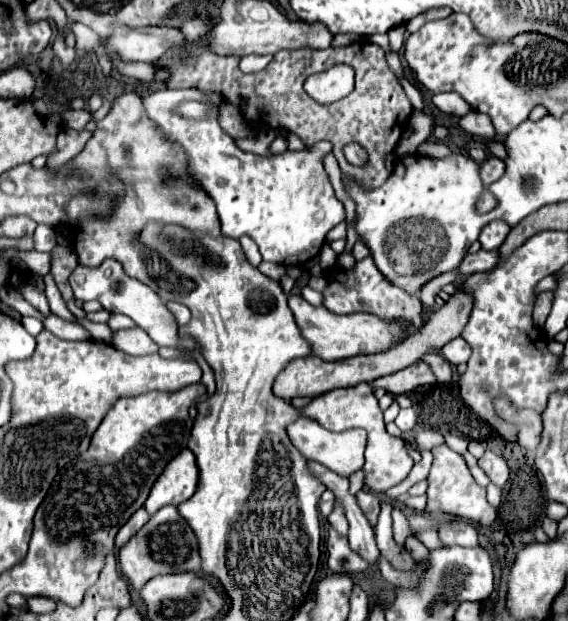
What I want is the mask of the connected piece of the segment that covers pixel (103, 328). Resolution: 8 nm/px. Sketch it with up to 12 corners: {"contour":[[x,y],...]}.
{"contour":[[86,318],[77,321],[90,332],[93,339],[111,341],[107,324],[94,323]]}

